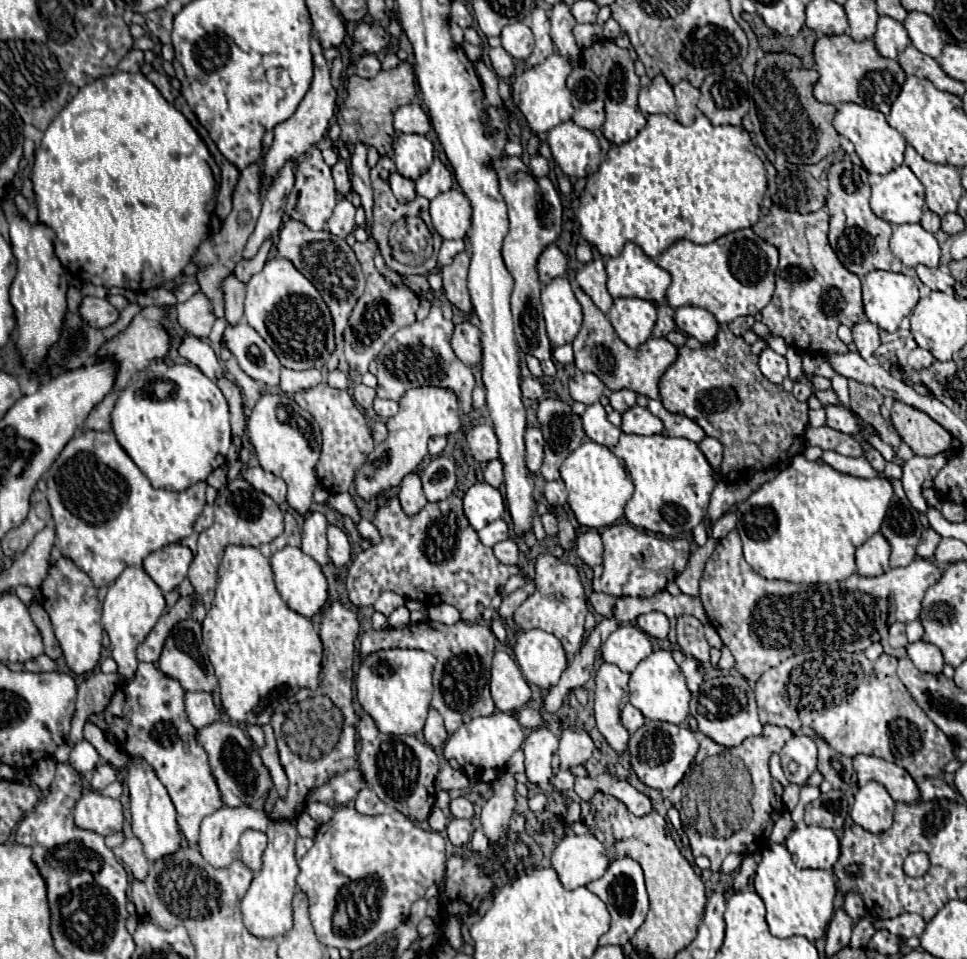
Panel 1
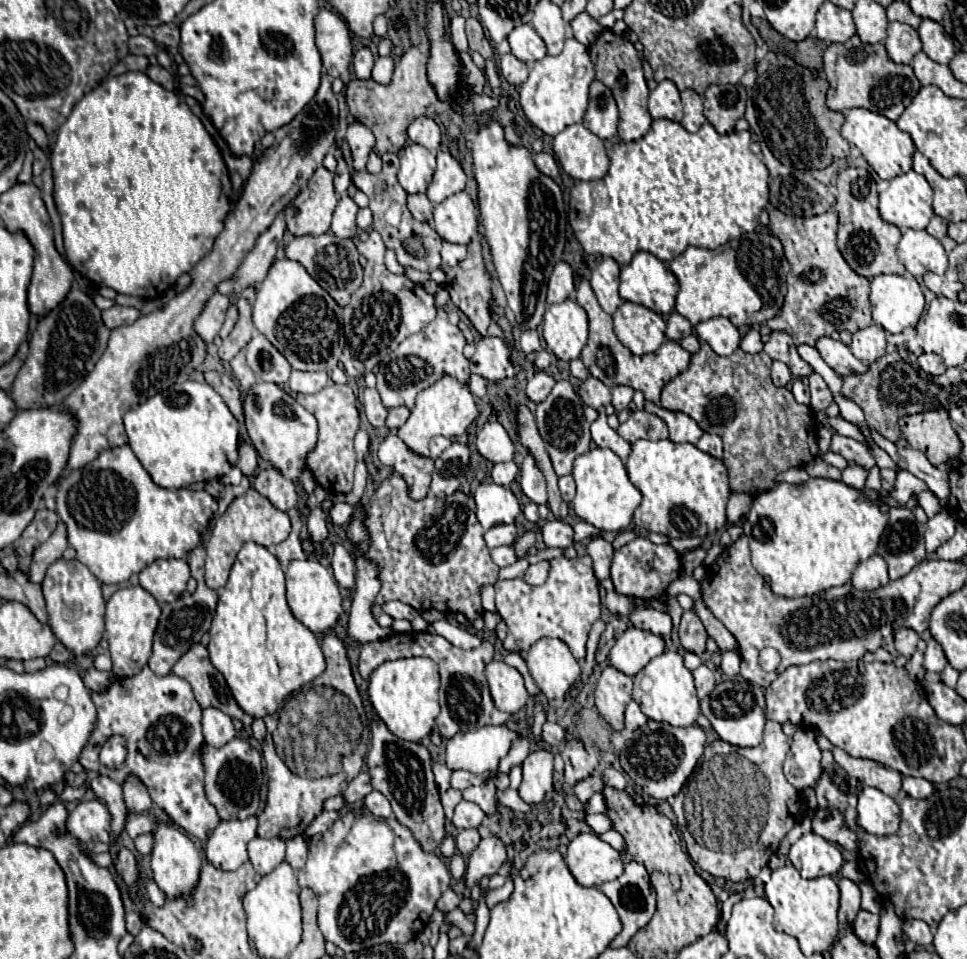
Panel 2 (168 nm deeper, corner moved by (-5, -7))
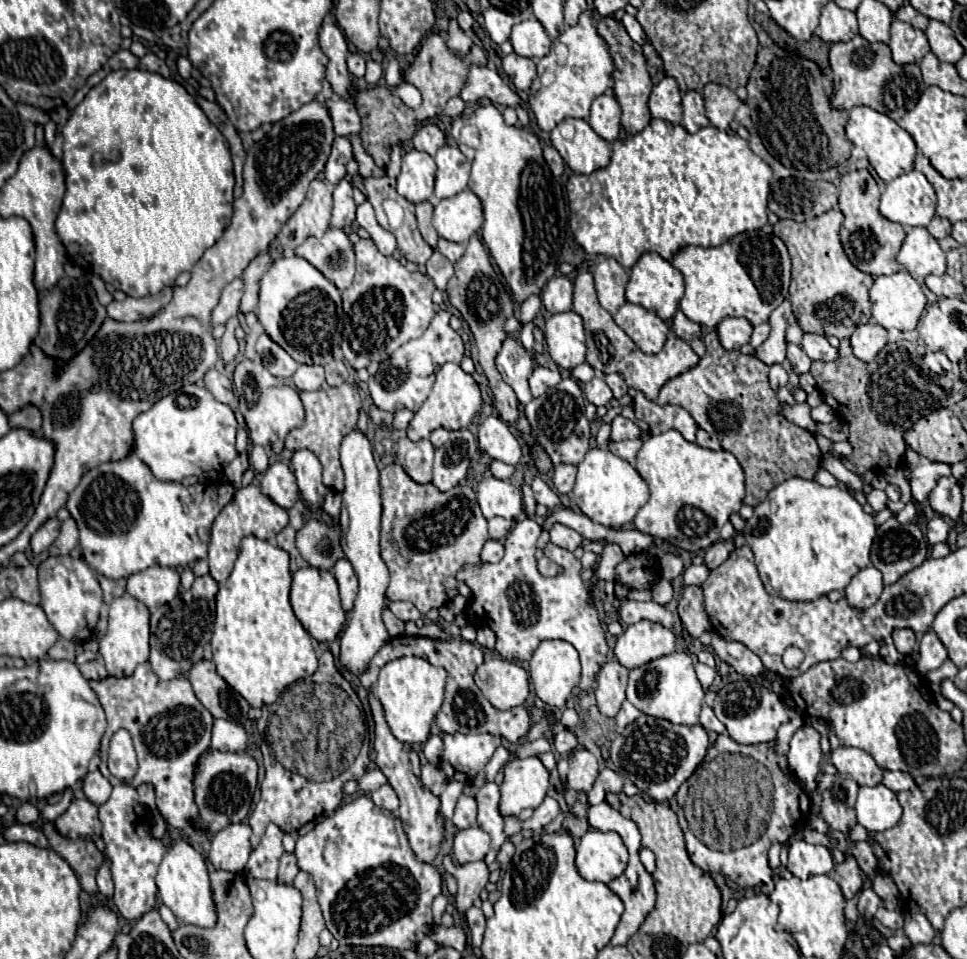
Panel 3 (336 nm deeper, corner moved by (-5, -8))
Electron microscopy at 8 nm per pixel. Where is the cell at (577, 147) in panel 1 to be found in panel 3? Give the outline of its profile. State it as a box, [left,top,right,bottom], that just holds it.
[551,119,611,175]

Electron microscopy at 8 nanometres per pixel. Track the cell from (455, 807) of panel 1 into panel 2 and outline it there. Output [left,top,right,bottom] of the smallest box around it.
[453,800,485,830]

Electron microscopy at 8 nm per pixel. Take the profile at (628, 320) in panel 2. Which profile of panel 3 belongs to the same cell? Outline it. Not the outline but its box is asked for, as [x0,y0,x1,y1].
[613,303,669,355]

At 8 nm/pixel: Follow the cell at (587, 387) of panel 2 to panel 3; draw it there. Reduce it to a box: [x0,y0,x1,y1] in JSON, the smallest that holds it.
[585,377,613,407]

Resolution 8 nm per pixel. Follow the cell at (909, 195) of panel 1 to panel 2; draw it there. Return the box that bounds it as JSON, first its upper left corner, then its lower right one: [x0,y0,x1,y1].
[879,170,933,230]

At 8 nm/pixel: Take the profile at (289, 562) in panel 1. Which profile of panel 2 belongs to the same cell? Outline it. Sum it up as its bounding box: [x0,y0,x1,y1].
[285,560,343,634]

